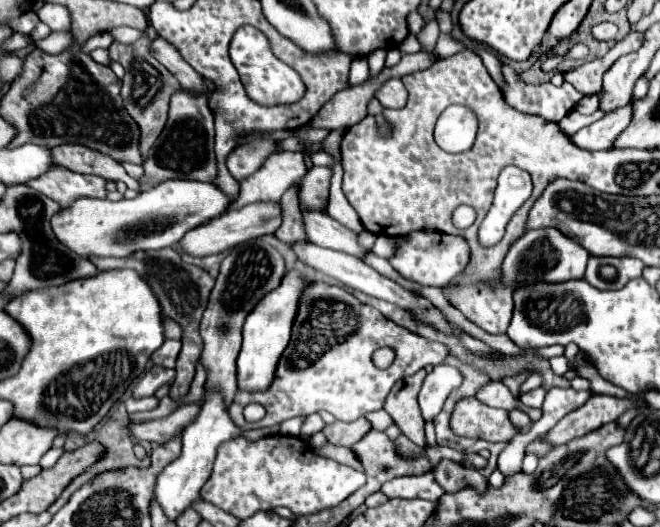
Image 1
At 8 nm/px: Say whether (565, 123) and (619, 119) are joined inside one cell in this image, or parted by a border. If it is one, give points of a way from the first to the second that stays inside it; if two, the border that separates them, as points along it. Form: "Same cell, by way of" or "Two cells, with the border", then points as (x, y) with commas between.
Two cells, with the border (570, 137), (576, 134), (578, 130), (601, 120), (606, 113)

